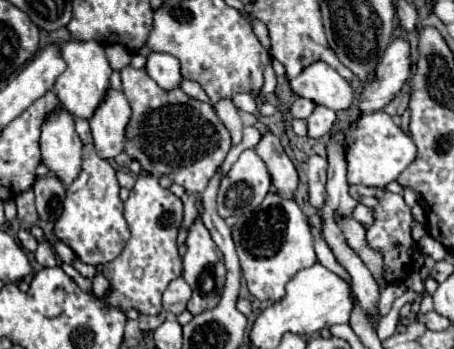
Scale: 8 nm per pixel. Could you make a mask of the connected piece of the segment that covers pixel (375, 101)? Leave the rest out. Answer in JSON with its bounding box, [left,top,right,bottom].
[359,38,411,114]

